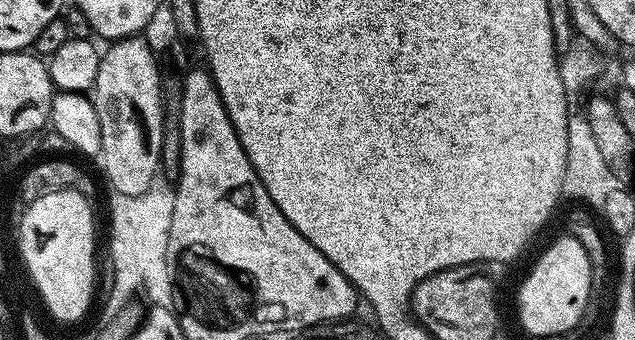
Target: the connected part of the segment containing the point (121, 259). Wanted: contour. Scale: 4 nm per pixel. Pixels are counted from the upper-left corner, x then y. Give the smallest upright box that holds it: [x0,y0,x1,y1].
[108,174,175,316]

